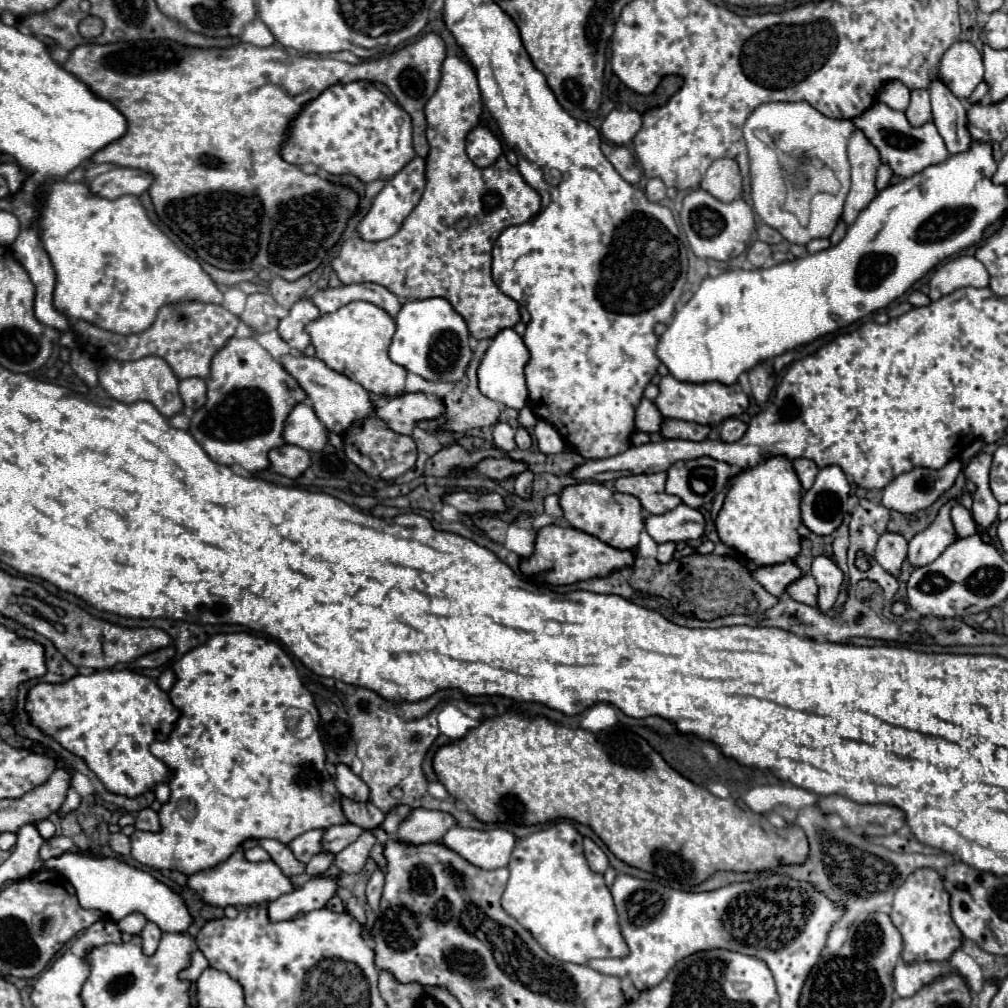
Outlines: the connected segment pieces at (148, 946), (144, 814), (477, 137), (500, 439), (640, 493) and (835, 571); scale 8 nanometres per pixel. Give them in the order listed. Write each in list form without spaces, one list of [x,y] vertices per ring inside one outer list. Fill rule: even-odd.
[[[147,923],[143,933],[141,933],[141,939],[143,939],[143,953],[147,955],[153,955],[157,945],[159,945],[159,939],[161,939],[161,929],[155,925],[155,923]]]
[[[141,809],[137,813],[137,821],[135,821],[135,827],[141,829],[141,831],[159,831],[159,817],[153,809]]]
[[[479,125],[467,135],[467,155],[477,167],[489,167],[501,155],[501,143],[485,125]]]
[[[497,423],[497,425],[495,425],[493,439],[495,439],[495,445],[497,445],[501,451],[509,453],[509,451],[513,451],[513,449],[517,447],[513,437],[515,437],[515,429],[513,429],[511,425],[507,425],[507,423]]]
[[[651,473],[651,475],[629,475],[615,481],[615,489],[619,493],[635,495],[643,509],[647,509],[653,515],[667,513],[675,509],[681,499],[675,495],[667,495],[665,489],[665,473]]]
[[[815,557],[813,559],[813,567],[811,567],[811,575],[817,579],[819,585],[819,595],[817,595],[817,609],[821,613],[827,613],[839,591],[841,591],[841,583],[843,583],[843,573],[841,569],[835,565],[833,559],[827,557]]]

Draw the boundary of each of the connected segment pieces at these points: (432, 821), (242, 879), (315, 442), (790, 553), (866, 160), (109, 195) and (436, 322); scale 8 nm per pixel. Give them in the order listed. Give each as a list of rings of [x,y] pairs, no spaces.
[[[413,809],[409,813],[409,817],[399,825],[397,839],[411,843],[411,845],[441,841],[441,837],[455,825],[457,825],[457,821],[449,813],[429,811],[429,809]]]
[[[235,851],[225,863],[207,869],[207,871],[199,871],[195,875],[189,877],[189,887],[197,891],[197,895],[209,903],[209,905],[217,905],[217,907],[239,907],[239,905],[259,905],[259,903],[269,903],[275,901],[277,897],[291,893],[295,887],[291,883],[291,879],[287,875],[283,875],[283,871],[273,863],[273,861],[265,861],[265,863],[251,863],[243,857],[243,851]]]
[[[299,403],[285,423],[285,441],[307,451],[321,451],[327,445],[327,429],[315,415],[313,407]]]
[[[783,455],[769,457],[751,469],[743,469],[731,481],[723,507],[715,519],[719,539],[735,547],[757,567],[791,561],[801,551],[801,537],[797,533],[797,525],[801,525],[801,495],[803,487],[799,485],[791,459]]]
[[[859,129],[851,135],[847,155],[851,163],[851,191],[845,201],[843,221],[851,225],[875,197],[875,173],[879,167],[879,157],[877,149]]]
[[[115,167],[91,181],[91,191],[105,199],[117,199],[121,195],[141,195],[153,183],[151,173],[131,167]]]
[[[443,297],[415,299],[401,305],[395,317],[397,331],[391,339],[389,357],[391,361],[403,365],[407,371],[433,381],[459,381],[471,361],[469,329],[463,317],[453,309],[453,305]]]

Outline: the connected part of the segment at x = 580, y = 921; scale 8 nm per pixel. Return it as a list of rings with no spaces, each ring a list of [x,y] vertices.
[[[559,821],[547,829],[519,839],[507,869],[509,881],[501,897],[501,905],[505,913],[515,917],[515,921],[519,921],[519,925],[523,925],[551,957],[577,965],[583,965],[589,959],[627,957],[627,943],[623,941],[619,929],[619,915],[615,913],[611,889],[605,885],[603,875],[591,871],[587,865],[583,855],[583,837],[571,823]]]

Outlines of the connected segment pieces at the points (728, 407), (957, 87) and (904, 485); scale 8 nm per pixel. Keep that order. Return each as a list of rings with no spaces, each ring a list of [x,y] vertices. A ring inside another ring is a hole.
[[[667,375],[667,377],[661,377],[659,397],[655,399],[655,405],[659,407],[663,417],[675,417],[681,421],[693,421],[693,423],[713,427],[729,417],[739,417],[749,407],[749,395],[741,389],[739,383],[733,383],[733,385],[723,385],[717,381],[683,383]]]
[[[955,41],[941,57],[937,77],[957,99],[965,101],[983,81],[981,53],[969,41]]]
[[[959,459],[949,461],[943,469],[915,467],[895,477],[881,495],[881,505],[899,513],[915,513],[935,503],[957,479],[963,463]]]

